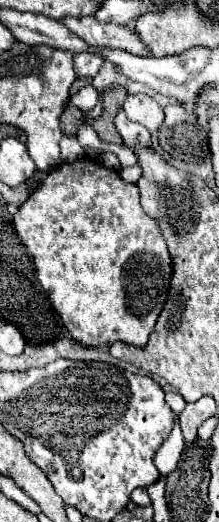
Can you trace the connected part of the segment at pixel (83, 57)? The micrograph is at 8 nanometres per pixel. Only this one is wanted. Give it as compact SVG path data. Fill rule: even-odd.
M79 53L79 55L75 55L73 63L75 63L79 77L93 77L93 75L97 75L99 67L103 65L103 59L93 53Z

